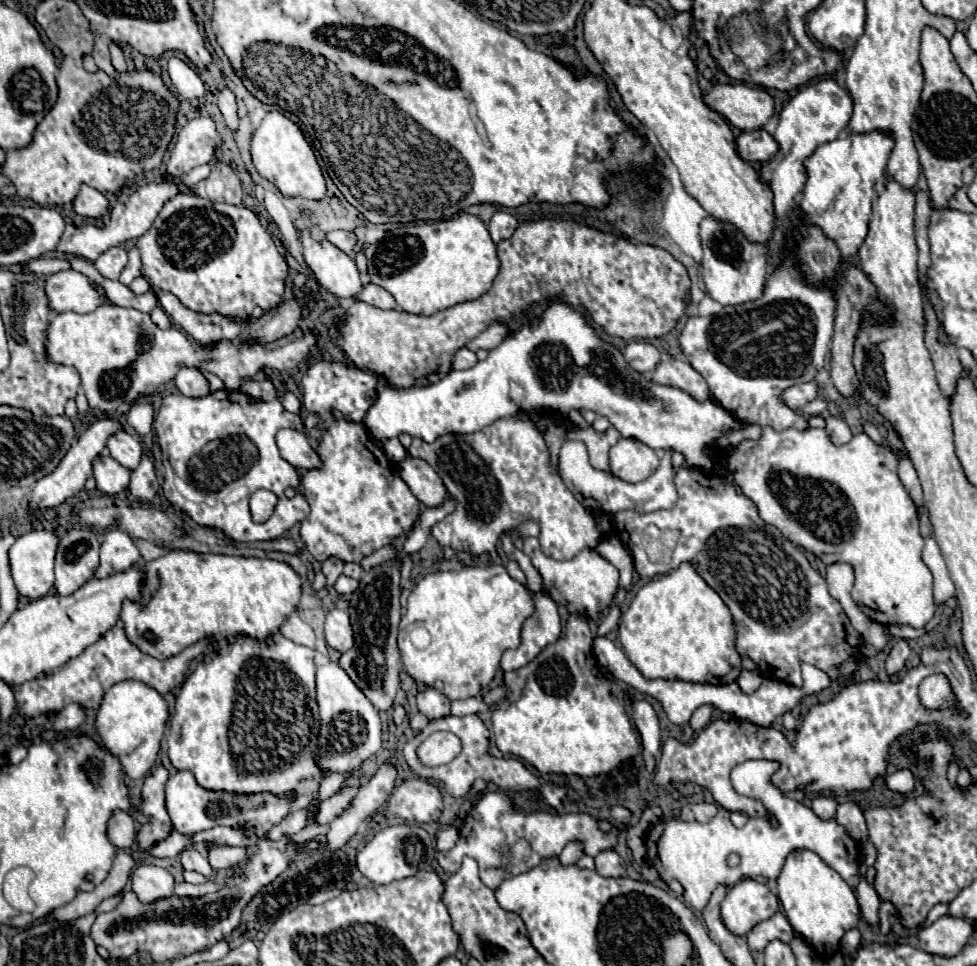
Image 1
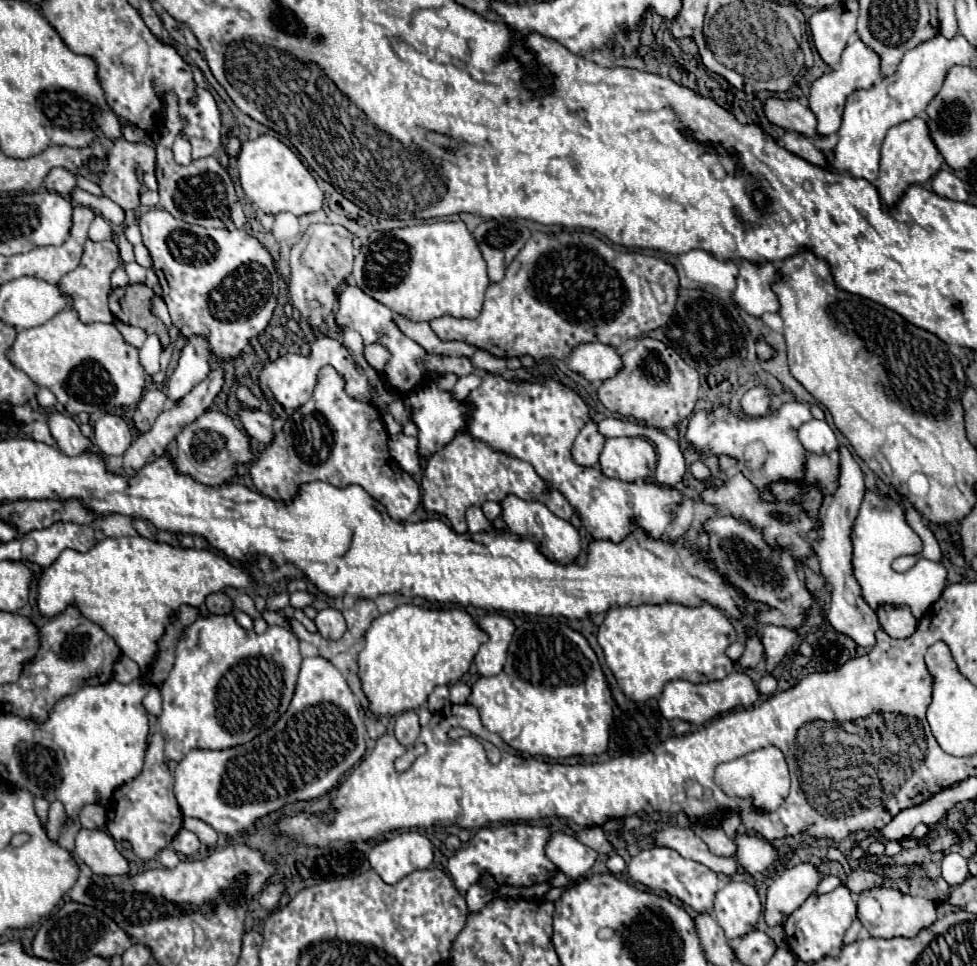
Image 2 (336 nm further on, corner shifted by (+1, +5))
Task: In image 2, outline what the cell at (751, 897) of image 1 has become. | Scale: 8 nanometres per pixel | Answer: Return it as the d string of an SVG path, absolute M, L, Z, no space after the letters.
M729 881L715 895L713 915L727 939L737 939L755 929L761 915L757 889L745 881Z

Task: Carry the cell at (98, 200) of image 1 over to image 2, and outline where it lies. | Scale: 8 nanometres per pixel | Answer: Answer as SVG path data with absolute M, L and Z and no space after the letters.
M57 167L57 169L49 171L49 175L45 179L45 187L47 187L47 191L59 193L65 199L69 199L71 193L77 189L77 179L71 171L67 171L63 167Z

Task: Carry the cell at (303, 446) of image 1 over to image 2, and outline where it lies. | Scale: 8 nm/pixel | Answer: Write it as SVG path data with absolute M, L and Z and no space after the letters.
M241 409L241 413L237 415L243 429L249 431L249 435L265 445L269 445L275 439L275 431L273 431L273 417L267 411L259 411L259 409Z

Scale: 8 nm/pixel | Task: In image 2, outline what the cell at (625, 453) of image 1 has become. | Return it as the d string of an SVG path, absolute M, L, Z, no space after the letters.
M645 437L607 439L601 451L601 471L621 481L643 481L657 465L655 447Z

